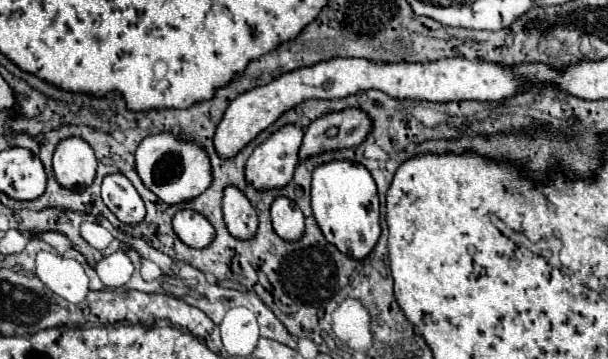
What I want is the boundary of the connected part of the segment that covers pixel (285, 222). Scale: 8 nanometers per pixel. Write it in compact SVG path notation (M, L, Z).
M278 197L272 207L270 207L270 215L272 215L272 227L274 231L284 239L284 241L300 241L304 235L304 215L298 209L298 205L286 197Z

